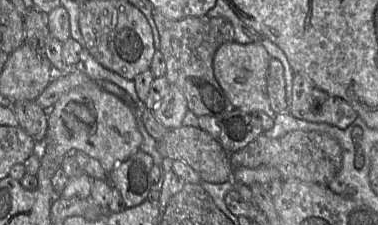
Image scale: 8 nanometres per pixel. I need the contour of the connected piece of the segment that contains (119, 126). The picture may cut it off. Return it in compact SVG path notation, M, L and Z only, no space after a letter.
M89 82L64 94L48 110L48 130L46 144L55 146L57 168L61 168L64 157L75 151L81 151L97 159L109 174L114 167L141 150L143 136L137 126L133 109L114 94L104 90L98 82Z

